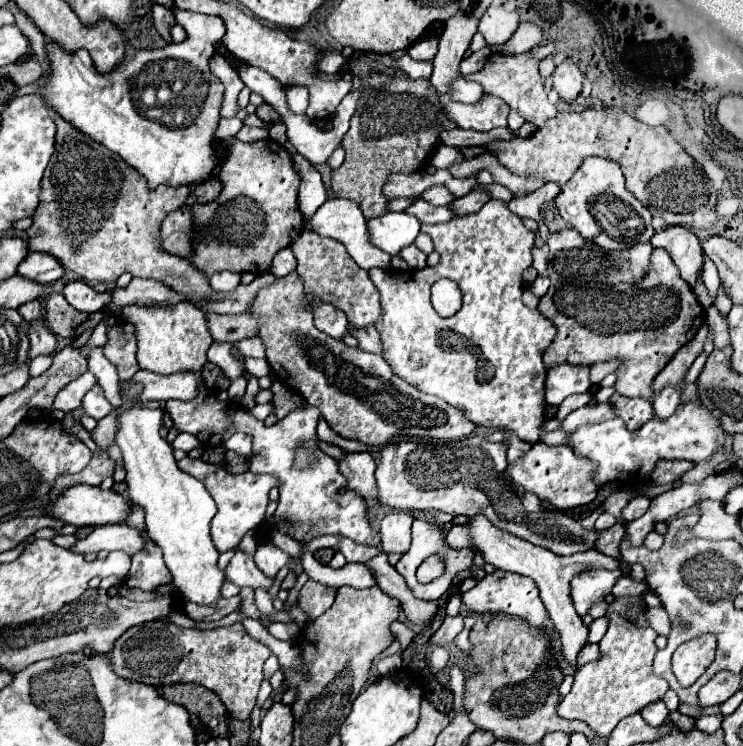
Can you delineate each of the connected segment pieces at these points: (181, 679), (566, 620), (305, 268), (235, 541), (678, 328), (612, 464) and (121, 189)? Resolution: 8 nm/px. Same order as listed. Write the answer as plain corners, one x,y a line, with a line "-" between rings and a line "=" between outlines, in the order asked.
154,620
148,624
132,626
112,648
112,668
118,676
150,684
200,684
220,696
228,712
246,722
256,706
256,696
264,680
262,664
270,656
268,648
252,640
242,624
232,624
214,630
180,628
174,622
=
482,514
474,516
468,520
468,524
458,524
458,526
452,526
448,536
446,536
448,544
456,550
456,548
472,548
472,550
478,550
482,554
482,558
496,566
496,568
502,568
502,570
508,570
508,572
516,572
516,574
524,574
524,576
530,576
538,590
540,590
540,598
548,610
548,616
550,620
554,622
556,630
560,632
560,638
562,638
562,652
566,656
566,660
570,664
576,664
576,656
580,652
580,648
586,644
586,638
588,638
588,628
582,624
580,616
576,614
574,610
574,604
572,604
572,598
570,598
570,580
584,572
584,570
590,570
590,568
606,568
606,570
622,570
622,564
618,558
612,558
612,556
606,556
598,550
592,550
592,552
578,552
578,554
572,554
572,556
556,556
552,552
548,552
546,548
536,548
534,544
528,544
526,540
520,540
508,532
502,532
500,528
496,528
494,524
490,524
490,520
=
302,232
302,236
292,244
292,248
298,260
296,272
304,284
304,302
308,302
310,310
314,310
314,304
318,302
332,304
346,314
348,322
354,328
374,326
382,318
380,292
376,290
368,272
358,268
358,264
348,256
346,248
340,242
324,238
316,232
=
186,456
186,458
182,458
182,460
178,462
178,466
180,466
184,472
192,474
194,478
198,478
198,480
206,486
206,490
210,492
210,496
214,498
214,502
216,502
216,506
218,506
218,512
216,512
216,516
212,518
212,530
210,530
212,542
214,542
214,546
216,546
218,552
226,552
226,550
236,548
236,546
240,544
242,536
244,536
250,528
258,526
258,524
264,520
264,516
266,516
266,506
268,506
268,502
270,502
270,500
268,500
268,492
270,492
270,488
278,486
274,476
268,476
268,474
252,474
252,472
232,474
232,472
228,472
226,468
216,466
216,464
208,464
208,462
204,462
204,460
200,460
200,458
190,458
190,456
=
654,250
648,276
642,284
618,284
614,288
578,288
572,284
554,284
538,304
544,316
550,316
558,326
558,336
544,352
544,366
550,370
556,364
596,364
610,356
620,356
624,364
614,387
626,398
652,396
654,376
668,364
672,352
684,346
704,324
704,308
692,296
690,286
682,280
676,264
664,250
=
696,396
694,400
680,404
670,418
660,420
658,416
654,416
638,430
628,430
622,418
612,418
596,424
582,424
570,434
564,430
544,432
544,444
566,444
578,456
594,462
596,470
592,472
592,480
596,482
596,486
604,486
608,482
628,480
632,476
648,480
658,460
692,460
696,464
708,462
718,450
724,450
726,432
722,428
720,418
712,416
712,412
=
54,112
54,122
56,122
56,146
54,154
50,158
50,164
44,172
42,180
42,194
40,194
40,206
36,208
32,220
32,228
26,232
28,234
28,248
30,252
48,252
60,258
66,266
66,270
78,274
80,278
92,280
92,282
116,282
120,274
130,272
132,276
138,278
152,278
160,280
178,294
188,296
192,304
204,304
208,298
212,298
214,290
208,282
208,278
200,272
196,272
188,260
176,258
170,254
164,254
160,244
158,244
158,232
160,232
160,220
172,212
178,210
188,194
188,186
166,186
160,184
158,188
150,188
146,178
134,170
132,166
124,164
120,156
104,148
100,142
94,138
82,134
78,128
62,120

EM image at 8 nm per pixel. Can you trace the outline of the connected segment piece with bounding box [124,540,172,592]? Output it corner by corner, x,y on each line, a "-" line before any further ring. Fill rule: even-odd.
146,540
144,550
132,556
132,568
124,578
124,584
130,588
142,588
152,592
154,588
168,584
170,580
172,576
166,570
160,548
152,540

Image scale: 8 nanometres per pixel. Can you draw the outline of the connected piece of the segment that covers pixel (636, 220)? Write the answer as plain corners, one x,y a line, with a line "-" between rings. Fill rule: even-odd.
600,156
586,158
576,174
562,186
554,200
558,214
576,228
584,238
594,240
604,250
620,250
628,244
650,240
654,234
652,214
632,192
626,190
626,178
622,166
614,160

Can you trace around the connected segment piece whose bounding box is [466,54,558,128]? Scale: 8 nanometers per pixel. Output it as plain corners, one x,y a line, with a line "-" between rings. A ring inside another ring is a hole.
490,54
488,60
486,60
484,70
480,70
476,74
470,74
466,78
478,82
484,88
486,94
502,98
512,110
520,112
526,118
526,122
532,122
538,128
542,128
548,120
558,116
558,108
550,102
550,98
548,98
548,94
542,86
542,78
538,74
538,60
530,54
518,54
518,56

